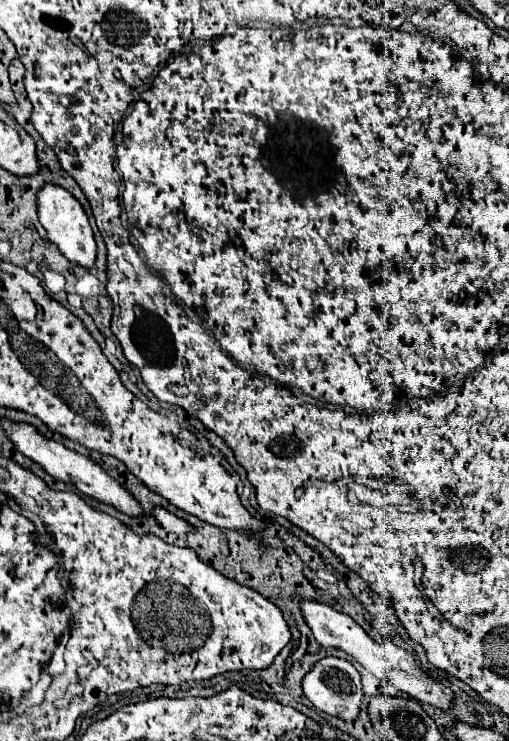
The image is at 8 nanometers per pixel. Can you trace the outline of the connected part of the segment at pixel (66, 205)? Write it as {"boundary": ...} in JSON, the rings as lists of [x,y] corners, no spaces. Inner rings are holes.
{"boundary":[[[45,185],[37,193],[39,203],[39,221],[47,229],[49,239],[59,247],[59,251],[71,261],[81,267],[93,267],[97,259],[97,243],[93,237],[93,229],[89,225],[89,219],[81,207],[81,203],[63,187],[57,185]]]}

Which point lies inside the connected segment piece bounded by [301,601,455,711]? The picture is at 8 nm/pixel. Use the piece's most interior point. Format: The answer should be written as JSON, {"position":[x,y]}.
{"position":[331,628]}

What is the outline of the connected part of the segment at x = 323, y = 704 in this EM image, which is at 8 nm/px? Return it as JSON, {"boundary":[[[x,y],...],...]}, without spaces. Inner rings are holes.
{"boundary":[[[325,657],[319,663],[315,663],[315,667],[303,677],[303,693],[317,709],[343,721],[355,721],[363,703],[363,687],[359,671],[347,659],[339,657]]]}

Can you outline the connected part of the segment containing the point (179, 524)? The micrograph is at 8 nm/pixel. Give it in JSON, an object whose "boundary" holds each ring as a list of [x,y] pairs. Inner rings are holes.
{"boundary":[[[157,507],[157,509],[153,511],[153,515],[155,515],[155,519],[163,525],[163,529],[165,529],[167,533],[185,535],[185,533],[191,533],[191,531],[193,531],[193,527],[191,527],[189,523],[185,523],[183,519],[179,519],[179,517],[175,517],[173,513],[165,511],[163,507]]]}

